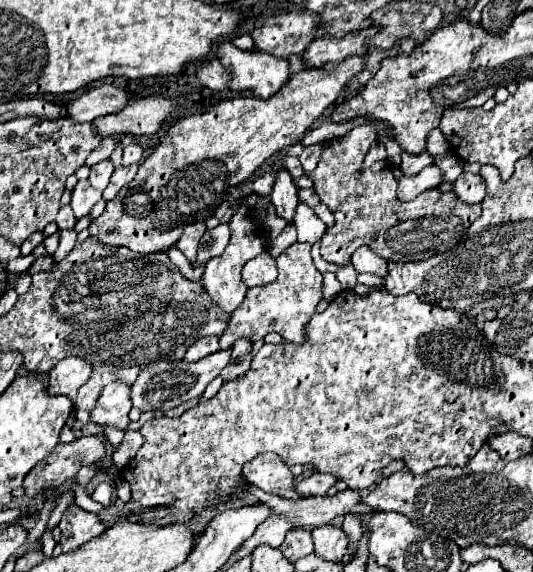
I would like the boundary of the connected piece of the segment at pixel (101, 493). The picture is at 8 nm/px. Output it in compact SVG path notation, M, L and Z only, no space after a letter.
M102 482L95 490L95 492L90 495L90 497L96 501L104 505L104 507L108 507L111 504L112 498L112 489L111 486Z

